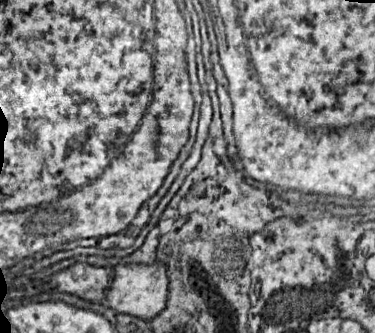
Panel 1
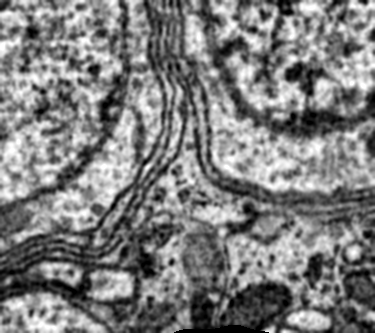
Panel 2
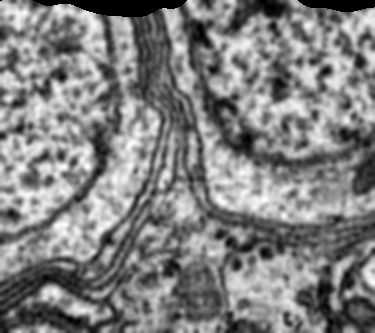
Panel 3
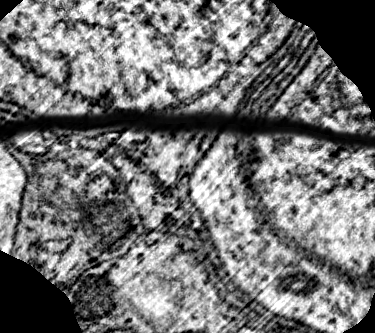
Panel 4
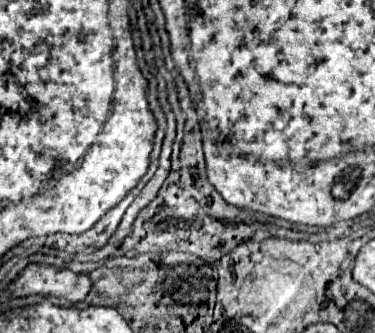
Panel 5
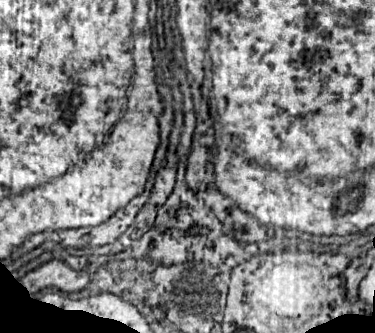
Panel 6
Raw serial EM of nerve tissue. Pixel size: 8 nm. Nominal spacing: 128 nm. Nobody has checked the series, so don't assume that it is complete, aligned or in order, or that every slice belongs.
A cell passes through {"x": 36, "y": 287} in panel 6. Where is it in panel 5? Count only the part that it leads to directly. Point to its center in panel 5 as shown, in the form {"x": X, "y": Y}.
{"x": 37, "y": 279}

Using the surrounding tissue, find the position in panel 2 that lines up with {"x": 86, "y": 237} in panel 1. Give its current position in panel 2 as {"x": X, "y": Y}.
{"x": 64, "y": 234}

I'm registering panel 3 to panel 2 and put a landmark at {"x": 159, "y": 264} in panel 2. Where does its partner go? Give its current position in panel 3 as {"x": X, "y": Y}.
{"x": 160, "y": 290}

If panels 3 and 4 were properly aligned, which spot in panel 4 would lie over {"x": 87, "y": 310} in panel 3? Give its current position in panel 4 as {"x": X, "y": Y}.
{"x": 35, "y": 141}

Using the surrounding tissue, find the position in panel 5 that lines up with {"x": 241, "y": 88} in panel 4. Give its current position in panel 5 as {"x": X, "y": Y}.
{"x": 141, "y": 54}

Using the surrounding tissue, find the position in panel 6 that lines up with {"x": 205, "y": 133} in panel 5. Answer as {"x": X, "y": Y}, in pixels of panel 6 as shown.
{"x": 226, "y": 131}

